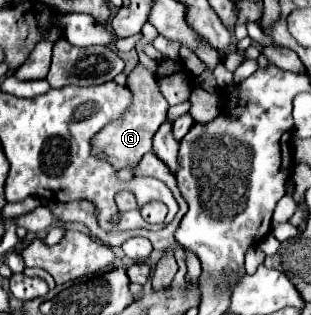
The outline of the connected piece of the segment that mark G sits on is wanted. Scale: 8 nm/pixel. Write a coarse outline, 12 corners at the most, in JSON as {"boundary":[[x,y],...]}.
{"boundary":[[140,63],[132,103],[90,141],[116,171],[138,165],[170,107]]}

